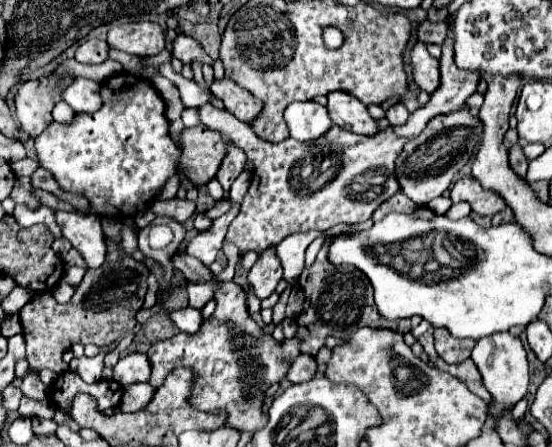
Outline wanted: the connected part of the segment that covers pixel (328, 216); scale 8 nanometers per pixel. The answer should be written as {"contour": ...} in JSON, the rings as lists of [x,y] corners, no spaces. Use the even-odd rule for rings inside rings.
{"contour":[[[451,37],[445,39],[443,43],[443,55],[441,55],[441,81],[439,87],[429,95],[429,101],[413,111],[407,119],[405,125],[399,127],[385,127],[377,131],[375,135],[357,135],[351,131],[343,131],[341,127],[333,127],[327,131],[327,137],[317,143],[301,143],[291,137],[279,141],[279,143],[269,143],[261,141],[255,137],[253,129],[227,113],[225,109],[217,109],[211,103],[199,107],[201,123],[207,125],[209,129],[215,129],[227,139],[229,143],[237,145],[239,149],[245,151],[247,159],[253,163],[253,177],[249,191],[241,203],[239,215],[231,221],[225,243],[233,243],[241,253],[261,253],[263,249],[283,241],[291,233],[305,233],[305,231],[327,231],[337,223],[363,223],[367,221],[373,211],[387,201],[391,195],[399,191],[399,183],[393,181],[395,173],[395,159],[403,151],[403,145],[411,139],[415,139],[427,125],[427,121],[435,115],[441,113],[451,113],[457,111],[465,105],[467,97],[475,93],[479,75],[457,69],[453,63],[453,49],[451,49]],[[311,147],[319,147],[323,155],[327,153],[339,153],[341,155],[341,169],[334,179],[327,181],[327,185],[321,185],[323,189],[317,189],[315,193],[295,193],[291,189],[291,169],[297,167],[297,175],[301,179],[303,171],[303,159],[307,159],[307,153]],[[299,161],[299,165],[295,165]]]}

